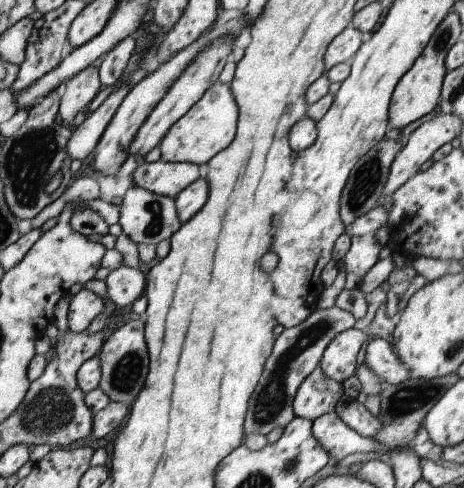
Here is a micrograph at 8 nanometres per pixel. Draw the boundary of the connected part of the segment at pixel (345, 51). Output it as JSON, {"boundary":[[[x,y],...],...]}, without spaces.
{"boundary":[[[347,26],[341,34],[331,40],[322,58],[324,74],[337,64],[351,60],[361,47],[360,35],[352,26]]]}

